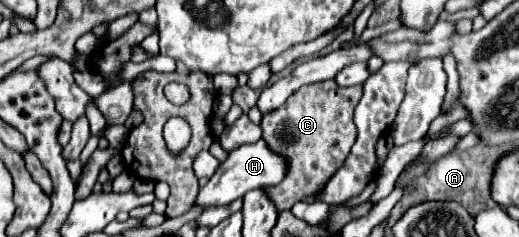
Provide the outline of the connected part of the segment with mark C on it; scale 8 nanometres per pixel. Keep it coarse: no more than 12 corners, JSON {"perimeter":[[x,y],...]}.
{"perimeter":[[306,85],[262,117],[288,163],[278,211],[316,195],[356,141],[362,85]]}

